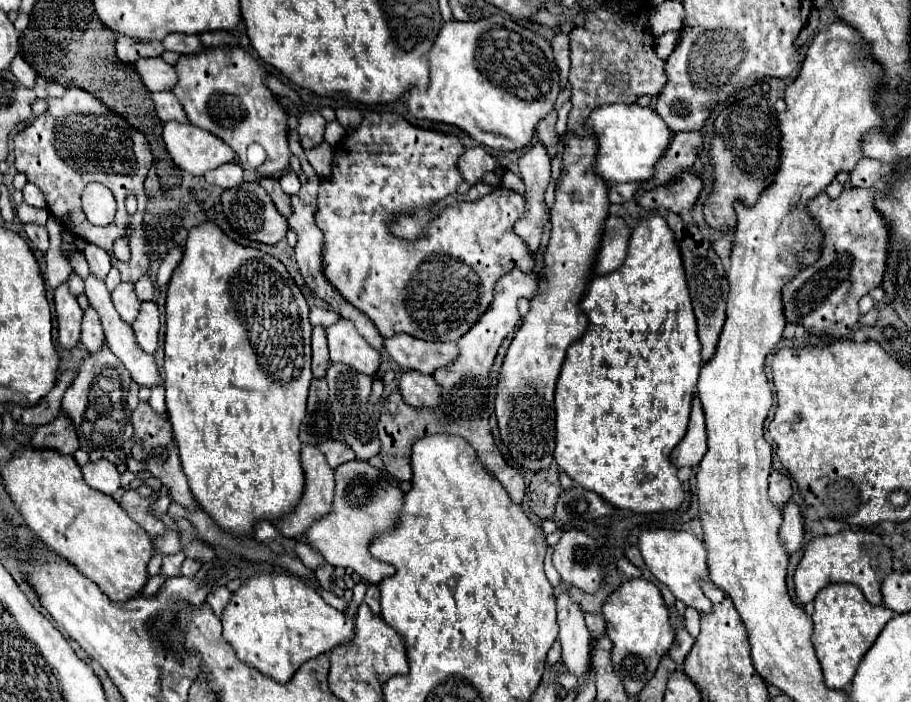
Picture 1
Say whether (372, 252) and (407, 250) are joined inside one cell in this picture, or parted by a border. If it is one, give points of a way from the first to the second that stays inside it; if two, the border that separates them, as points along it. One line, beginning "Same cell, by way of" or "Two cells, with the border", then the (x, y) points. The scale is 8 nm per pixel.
Same cell, by way of (390, 249)

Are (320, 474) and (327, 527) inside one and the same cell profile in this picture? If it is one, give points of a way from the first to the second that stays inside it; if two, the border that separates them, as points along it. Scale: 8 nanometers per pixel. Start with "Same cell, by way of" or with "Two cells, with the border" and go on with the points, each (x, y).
Two cells, with the border (306, 534), (306, 532), (313, 526), (313, 523), (319, 522), (319, 519), (326, 517), (331, 512), (332, 504), (334, 501), (334, 470)

